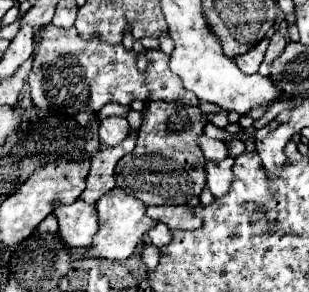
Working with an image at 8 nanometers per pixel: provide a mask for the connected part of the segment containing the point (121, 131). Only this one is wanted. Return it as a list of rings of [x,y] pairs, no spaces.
[[[108,116],[108,118],[102,118],[100,120],[100,126],[98,126],[98,134],[100,134],[100,142],[102,144],[118,144],[122,142],[130,132],[130,126],[128,126],[128,120],[124,116]]]

